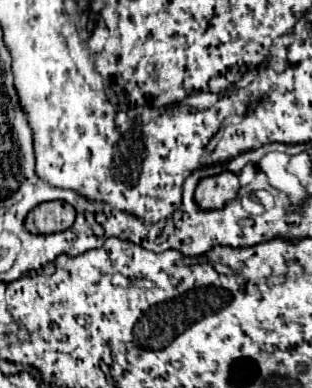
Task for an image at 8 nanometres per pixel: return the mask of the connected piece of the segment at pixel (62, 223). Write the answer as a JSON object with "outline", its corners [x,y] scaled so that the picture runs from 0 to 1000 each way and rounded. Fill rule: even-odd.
{"outline":[[[157,518],[119,528],[80,559],[80,590],[106,606],[163,606],[228,590],[240,575],[240,539],[208,518]]]}

